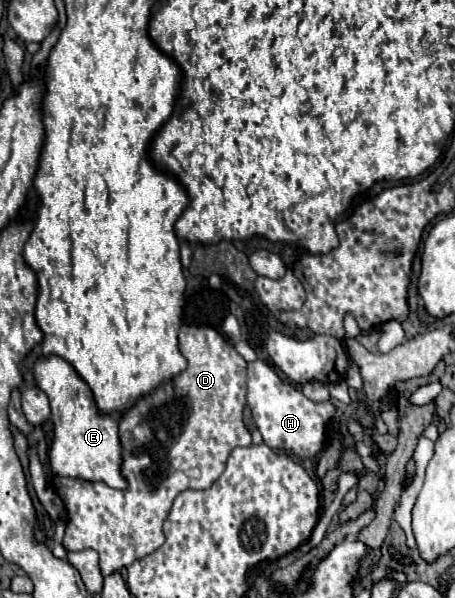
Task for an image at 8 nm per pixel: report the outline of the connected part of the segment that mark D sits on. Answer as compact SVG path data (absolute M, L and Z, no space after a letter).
M181 325L179 329L179 349L183 353L183 357L187 359L187 369L181 371L179 375L175 375L173 379L167 379L163 381L155 391L151 391L149 395L143 395L137 399L137 403L133 407L129 407L125 413L121 413L119 417L119 441L121 441L121 449L123 449L123 459L121 459L121 475L127 479L129 487L127 491L125 489L111 489L107 487L107 483L103 481L85 481L85 479L71 479L71 477L53 477L53 487L55 487L55 493L61 497L63 501L63 507L65 507L65 513L67 513L67 521L65 521L65 537L63 537L63 545L67 551L83 551L83 549L95 549L99 553L99 565L101 565L101 573L107 577L107 575L113 575L115 571L121 571L125 567L129 567L133 561L137 559L143 559L145 555L153 553L157 547L161 547L165 543L165 535L163 535L163 521L167 519L169 511L171 511L171 505L173 505L173 499L181 493L181 491L187 491L187 489L207 489L211 487L211 483L215 483L215 479L219 479L219 475L225 471L225 463L227 463L227 457L229 453L235 449L235 447L249 447L251 445L251 433L247 431L245 423L243 423L243 409L245 409L245 403L247 403L247 363L245 359L235 351L235 347L223 339L223 335L213 329L213 327L207 327L207 325Z

